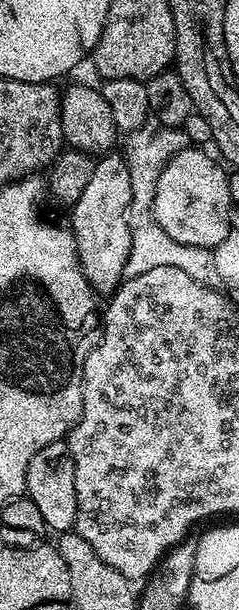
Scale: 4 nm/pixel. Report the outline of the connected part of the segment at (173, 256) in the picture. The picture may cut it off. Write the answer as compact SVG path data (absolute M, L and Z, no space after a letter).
M150 119L139 129L130 132L126 139L123 154L130 174L132 199L128 209L131 253L128 254L127 263L124 266L125 278L133 278L162 265L171 265L195 278L195 281L200 284L219 289L222 281L217 272L212 248L179 244L164 232L163 227L153 217L153 201L160 174L172 156L190 146L185 129L165 126L157 120Z

